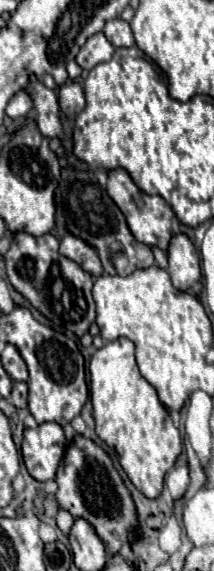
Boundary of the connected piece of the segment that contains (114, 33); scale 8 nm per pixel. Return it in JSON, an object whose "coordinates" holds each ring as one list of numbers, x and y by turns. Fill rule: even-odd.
{"coordinates":[[114,18,110,22,106,22,104,30,106,38,118,48,118,46,132,46,134,44,134,36,132,36,132,30,130,30,130,24,122,18]]}

